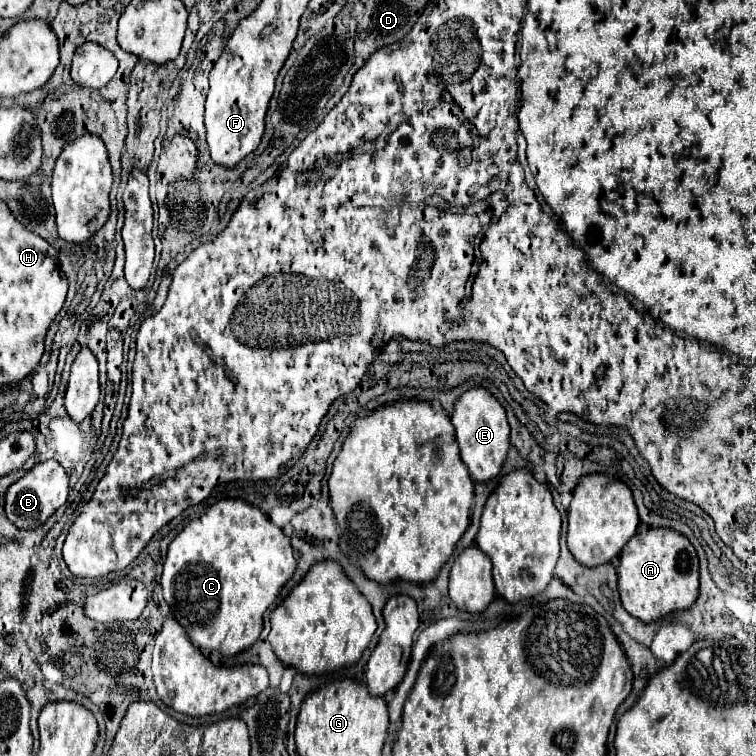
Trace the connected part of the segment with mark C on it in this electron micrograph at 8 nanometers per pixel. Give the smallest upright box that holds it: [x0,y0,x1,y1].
[163,498,297,656]

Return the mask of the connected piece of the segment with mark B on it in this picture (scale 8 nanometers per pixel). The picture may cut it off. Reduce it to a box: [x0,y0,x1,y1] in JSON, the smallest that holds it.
[5,460,69,530]

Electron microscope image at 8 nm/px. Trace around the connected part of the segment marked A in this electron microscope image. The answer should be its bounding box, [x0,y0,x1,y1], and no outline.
[619,528,699,622]

